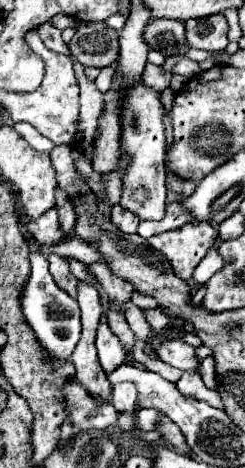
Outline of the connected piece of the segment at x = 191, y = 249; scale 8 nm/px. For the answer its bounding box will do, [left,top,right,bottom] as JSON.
[148,221,218,279]

